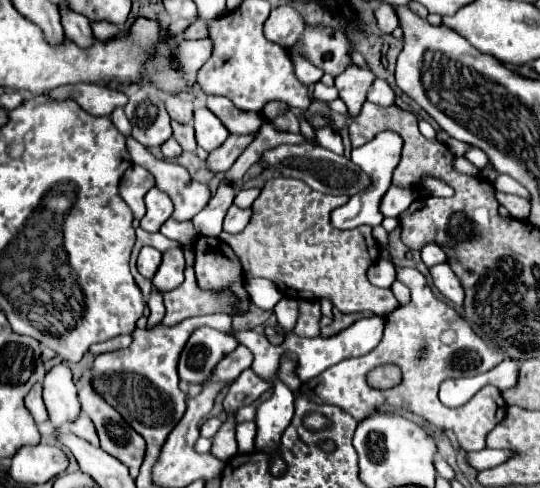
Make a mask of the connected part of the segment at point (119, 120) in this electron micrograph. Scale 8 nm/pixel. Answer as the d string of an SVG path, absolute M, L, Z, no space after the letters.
M121 107L111 113L111 121L113 121L113 125L115 125L123 135L131 135L131 123L127 121L125 111L123 111Z

